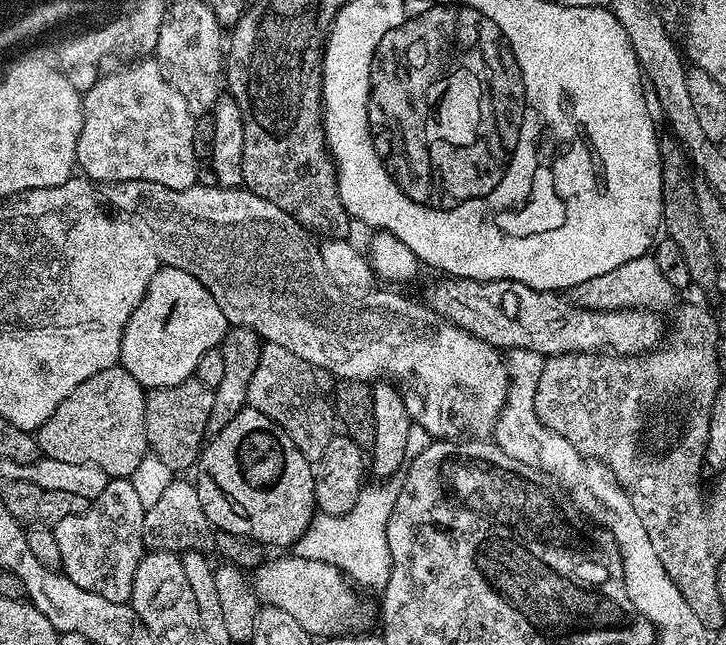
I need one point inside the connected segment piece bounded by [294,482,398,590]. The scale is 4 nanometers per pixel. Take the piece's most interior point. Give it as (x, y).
(354, 543)

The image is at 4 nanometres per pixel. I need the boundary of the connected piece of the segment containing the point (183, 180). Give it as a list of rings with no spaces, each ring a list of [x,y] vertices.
[[[155,58],[137,59],[128,65],[129,68],[120,68],[117,72],[105,71],[94,86],[83,93],[84,121],[76,151],[79,171],[87,179],[101,185],[141,180],[170,186],[170,190],[191,188],[196,183],[196,120],[186,106],[186,98],[182,98],[182,94],[178,94],[178,90],[174,90],[166,78],[162,78],[162,70]]]

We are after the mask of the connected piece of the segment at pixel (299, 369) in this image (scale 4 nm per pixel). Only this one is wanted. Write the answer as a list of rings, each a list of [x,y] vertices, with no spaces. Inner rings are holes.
[[[265,343],[260,350],[258,366],[254,378],[250,378],[247,407],[266,414],[298,446],[298,450],[309,462],[322,458],[322,450],[332,441],[338,420],[333,405],[324,397],[320,384],[316,381],[317,369],[307,364],[298,354],[290,354],[283,346]]]

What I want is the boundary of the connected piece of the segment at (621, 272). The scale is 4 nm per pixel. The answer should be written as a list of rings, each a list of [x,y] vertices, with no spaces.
[[[652,254],[638,258],[630,258],[630,262],[622,262],[607,274],[598,274],[598,278],[589,278],[586,282],[578,282],[570,290],[572,303],[586,310],[622,310],[623,308],[650,308],[654,312],[663,313],[675,302],[678,289],[667,281],[667,274],[659,269],[658,262]]]

